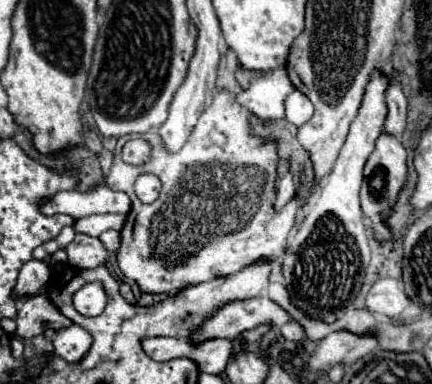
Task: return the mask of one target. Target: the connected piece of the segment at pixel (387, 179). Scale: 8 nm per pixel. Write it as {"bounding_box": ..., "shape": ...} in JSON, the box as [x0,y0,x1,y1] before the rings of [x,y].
{"bounding_box":[360,132,406,240],"shape":[[[382,132],[378,136],[378,140],[376,140],[374,152],[366,160],[364,182],[362,182],[362,190],[360,190],[362,212],[372,222],[372,230],[376,232],[378,240],[392,238],[390,230],[384,226],[384,218],[390,214],[390,210],[392,210],[404,182],[406,182],[406,150],[404,150],[404,146],[400,144],[400,140],[396,136]]]}

